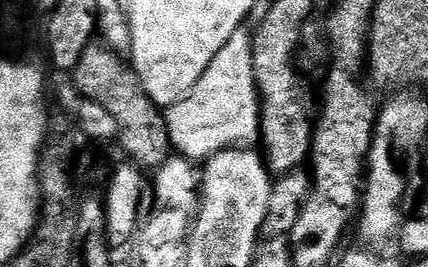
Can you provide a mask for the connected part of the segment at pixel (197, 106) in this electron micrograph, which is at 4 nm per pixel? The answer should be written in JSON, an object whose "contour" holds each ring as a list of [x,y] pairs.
{"contour":[[[237,30],[235,36],[219,48],[219,56],[211,60],[188,94],[164,111],[170,147],[183,158],[204,160],[221,150],[258,145],[261,136],[261,97],[252,66],[253,40],[247,30]]]}

